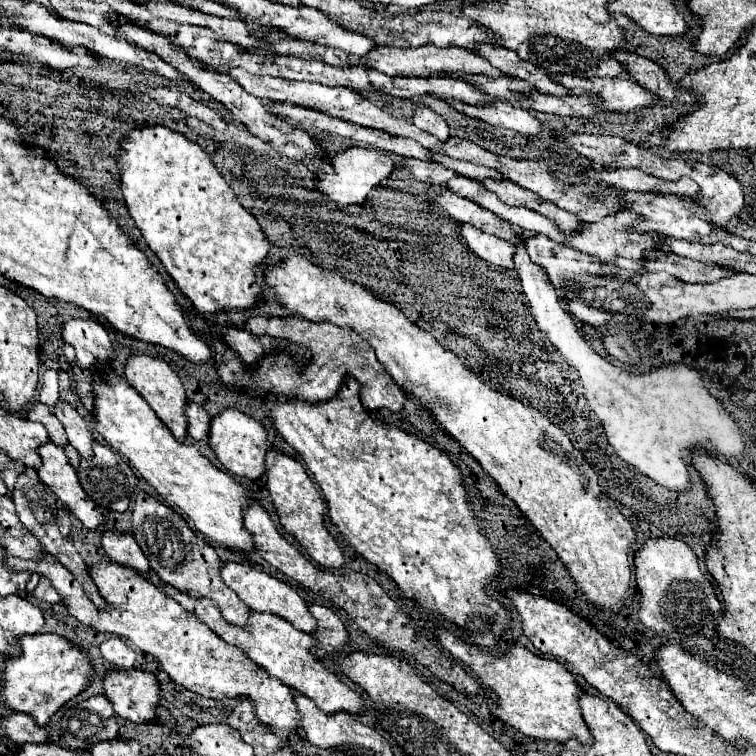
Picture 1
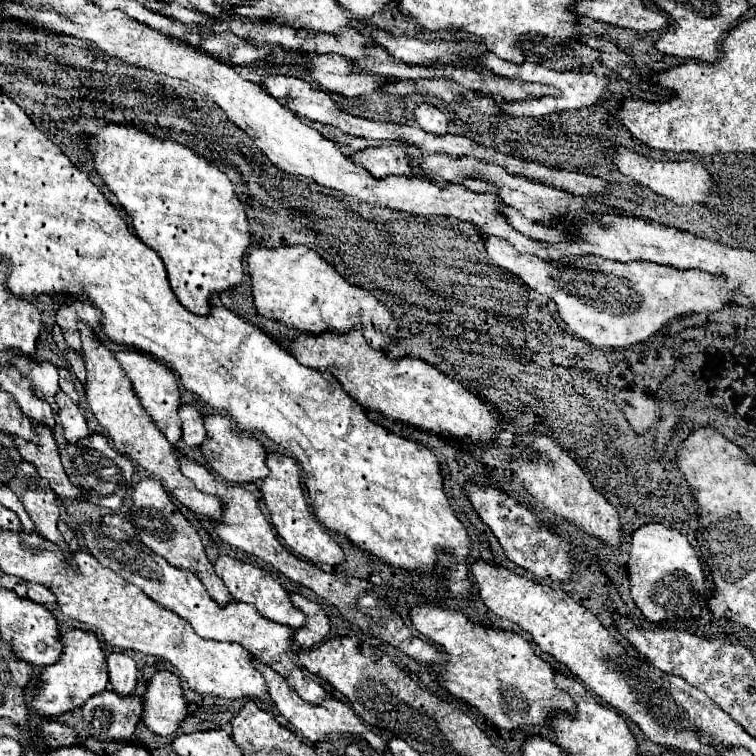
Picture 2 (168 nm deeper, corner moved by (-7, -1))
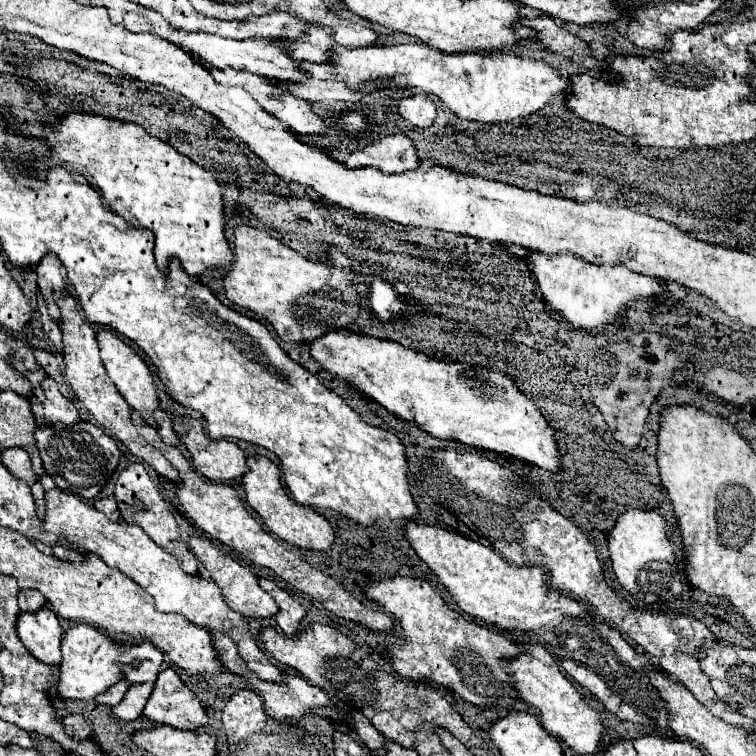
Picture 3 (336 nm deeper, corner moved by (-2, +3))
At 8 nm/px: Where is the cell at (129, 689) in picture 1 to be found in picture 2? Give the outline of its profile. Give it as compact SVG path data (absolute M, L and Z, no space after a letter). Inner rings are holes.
M157 671L147 683L143 723L157 735L173 735L187 715L187 701L179 677L171 671Z

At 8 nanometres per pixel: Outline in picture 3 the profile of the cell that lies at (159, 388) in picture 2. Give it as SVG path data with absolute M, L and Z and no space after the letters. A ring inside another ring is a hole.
M100 331L98 333L98 345L100 345L100 357L104 361L104 367L110 375L110 379L114 381L114 385L118 387L120 395L126 399L126 403L140 413L140 417L148 423L148 425L156 425L152 413L158 407L158 387L154 383L154 375L148 367L148 363L130 347L126 345L122 339L118 339L114 333L110 331Z

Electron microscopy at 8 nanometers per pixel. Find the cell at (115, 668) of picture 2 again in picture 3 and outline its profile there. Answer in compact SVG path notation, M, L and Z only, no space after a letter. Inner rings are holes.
M122 679L122 681L118 681L118 683L114 683L106 693L102 693L102 695L98 695L96 697L96 701L98 703L104 703L104 705L118 705L120 701L122 701L122 697L124 697L124 693L128 691L128 681L126 679Z

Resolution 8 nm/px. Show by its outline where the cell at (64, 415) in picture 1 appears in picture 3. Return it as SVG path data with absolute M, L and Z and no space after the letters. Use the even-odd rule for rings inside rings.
M46 377L44 379L44 393L46 393L46 403L44 403L44 417L54 425L54 423L64 423L64 425L74 425L80 421L78 411L72 401L68 401L56 387L56 381Z

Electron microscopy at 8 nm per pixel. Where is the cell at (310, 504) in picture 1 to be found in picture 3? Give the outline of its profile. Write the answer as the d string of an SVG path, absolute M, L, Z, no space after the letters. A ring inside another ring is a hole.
M264 455L248 457L248 465L250 465L250 471L242 479L242 485L246 491L246 501L264 519L266 527L274 535L278 535L280 539L284 539L284 541L288 541L300 549L328 551L334 543L334 531L332 531L330 523L320 513L316 513L314 509L302 507L292 497L288 497L288 493L282 487L282 481L280 481L282 479L280 467Z

